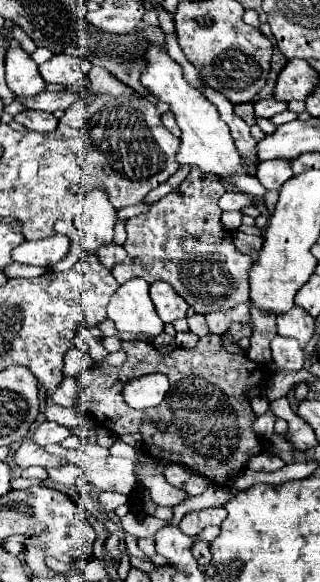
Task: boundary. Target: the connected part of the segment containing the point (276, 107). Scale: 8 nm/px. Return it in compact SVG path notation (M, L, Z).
M260 99L258 103L254 103L254 111L258 117L274 117L276 113L282 113L288 109L288 103L282 103L282 101L276 101L276 99Z

